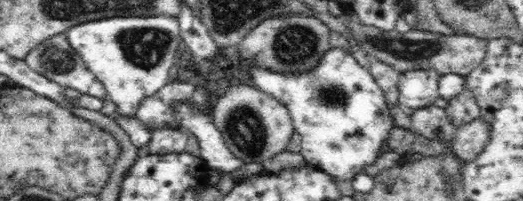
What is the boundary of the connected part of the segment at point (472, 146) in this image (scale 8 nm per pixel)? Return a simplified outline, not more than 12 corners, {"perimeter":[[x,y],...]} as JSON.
{"perimeter":[[481,115],[462,124],[449,150],[475,160],[491,139]]}

